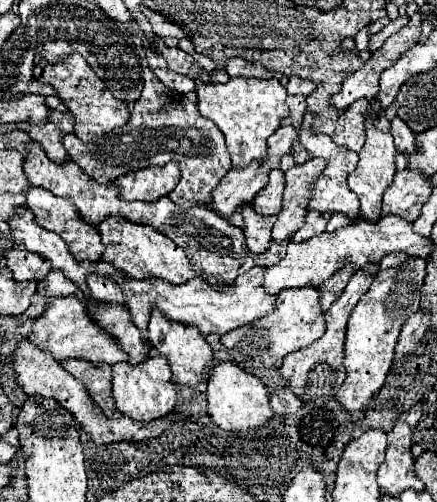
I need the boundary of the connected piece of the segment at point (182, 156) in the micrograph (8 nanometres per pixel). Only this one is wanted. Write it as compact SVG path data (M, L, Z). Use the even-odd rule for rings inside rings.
M146 66L144 68L144 90L142 90L142 96L140 100L134 102L132 110L130 110L130 120L126 122L126 126L118 128L116 132L110 132L106 134L102 140L94 140L94 142L104 142L102 146L98 144L84 144L80 142L80 138L76 138L74 134L66 134L62 138L62 144L68 152L68 156L80 166L80 170L84 170L84 174L88 174L90 178L94 178L96 182L100 184L106 184L106 182L112 182L116 180L118 176L126 174L126 172L132 172L132 170L142 170L146 166L164 166L166 162L174 160L180 164L180 182L176 184L176 188L168 194L178 206L182 208L192 208L192 206L208 206L210 204L210 198L212 198L212 192L214 192L214 186L218 186L218 182L226 176L226 172L232 168L230 164L230 154L226 150L226 144L224 144L224 136L222 132L216 128L214 122L206 120L200 116L196 104L192 104L184 94L180 92L174 92L174 90L168 90L154 74L152 70ZM188 130L196 130L200 132L200 136L204 138L204 142L196 142L198 136L192 136L188 138L186 132Z

